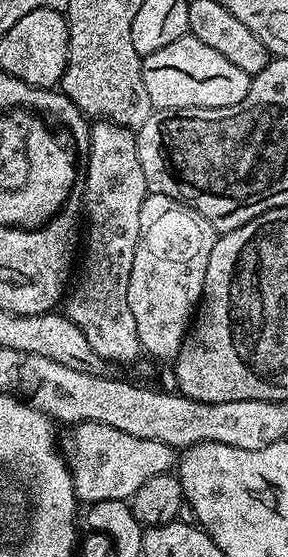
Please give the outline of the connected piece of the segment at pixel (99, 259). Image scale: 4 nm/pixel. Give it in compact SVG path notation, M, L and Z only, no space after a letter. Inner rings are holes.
M98 120L89 135L89 155L85 166L83 221L86 226L89 224L89 234L83 237L85 258L82 261L80 258L81 274L78 277L76 274L71 296L64 302L63 312L76 323L79 331L83 331L83 335L87 335L87 343L91 343L95 355L99 355L106 363L113 364L114 361L117 365L125 365L143 353L139 331L135 331L135 315L131 315L131 307L127 303L127 283L131 279L131 263L135 263L135 247L139 243L139 211L145 196L147 190L143 167L139 167L136 132L113 121Z

